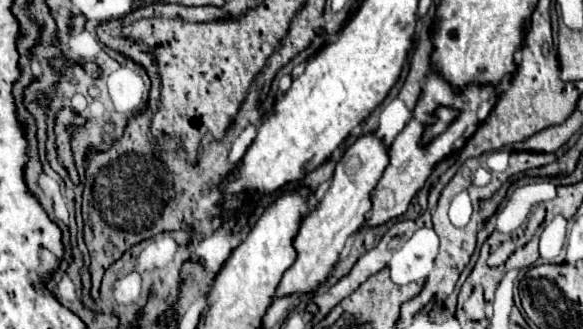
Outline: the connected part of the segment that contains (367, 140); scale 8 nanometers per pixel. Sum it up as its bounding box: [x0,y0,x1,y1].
[275,134,389,298]

